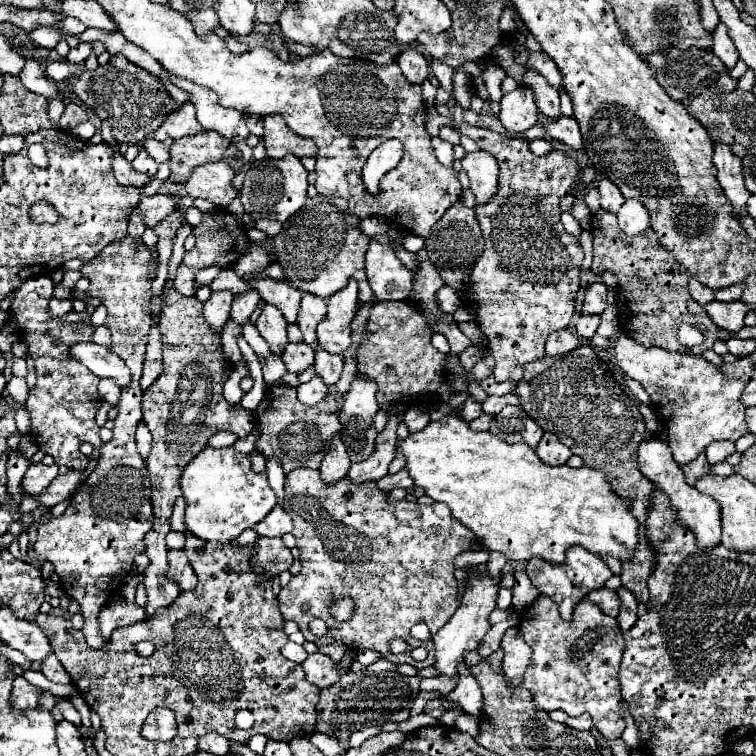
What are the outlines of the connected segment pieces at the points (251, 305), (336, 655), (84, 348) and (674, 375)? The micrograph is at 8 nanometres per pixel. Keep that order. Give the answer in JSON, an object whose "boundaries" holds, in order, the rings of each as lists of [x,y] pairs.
{"boundaries":[[[[250,290],[246,294],[238,294],[234,298],[234,302],[232,302],[232,312],[230,312],[232,320],[236,324],[240,324],[240,326],[242,324],[248,324],[250,322],[250,314],[256,310],[258,302],[260,302],[260,296],[254,290]]],[[[332,642],[328,646],[320,646],[320,652],[326,654],[326,656],[330,656],[332,660],[340,660],[344,656],[344,652],[346,652],[346,646],[340,644],[340,642]]],[[[94,342],[90,344],[74,344],[70,350],[76,360],[86,364],[98,378],[112,378],[120,388],[126,388],[130,384],[130,370],[120,360],[118,354],[108,352],[104,346],[98,346]]],[[[624,334],[616,338],[614,350],[620,370],[642,384],[654,408],[660,412],[676,464],[688,464],[714,440],[736,442],[746,434],[744,406],[740,402],[744,390],[742,380],[728,378],[718,366],[690,350],[670,352],[664,348],[646,348]]]]}

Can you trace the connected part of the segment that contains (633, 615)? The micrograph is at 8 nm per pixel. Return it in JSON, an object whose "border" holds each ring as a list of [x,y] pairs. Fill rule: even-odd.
{"border":[[[620,588],[618,590],[618,596],[622,600],[622,606],[620,606],[620,616],[618,616],[618,622],[620,622],[620,628],[622,630],[630,630],[636,620],[638,620],[638,602],[634,600],[632,592],[626,590],[626,588]]]}

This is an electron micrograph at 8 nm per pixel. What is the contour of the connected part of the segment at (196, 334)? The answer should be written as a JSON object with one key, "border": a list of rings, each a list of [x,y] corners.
{"border":[[[168,289],[167,298],[162,307],[161,317],[159,320],[160,332],[162,336],[162,352],[164,352],[164,374],[160,374],[160,378],[144,392],[142,398],[142,412],[144,412],[144,422],[152,432],[152,450],[150,456],[146,458],[146,468],[152,480],[152,512],[154,512],[154,524],[152,530],[146,534],[146,556],[150,558],[150,566],[146,570],[146,592],[148,592],[148,602],[146,602],[146,612],[148,616],[152,616],[158,608],[170,606],[176,596],[180,594],[176,584],[170,584],[166,580],[166,568],[168,568],[168,546],[166,546],[166,534],[170,532],[170,516],[174,510],[176,500],[182,496],[180,494],[180,474],[182,468],[194,458],[198,456],[198,452],[202,452],[202,448],[206,446],[208,438],[220,430],[230,430],[234,432],[238,438],[244,438],[252,432],[254,428],[254,416],[248,414],[240,404],[230,404],[226,402],[226,398],[222,396],[222,386],[228,380],[232,366],[230,362],[226,362],[224,354],[222,354],[222,342],[220,342],[220,334],[218,332],[210,332],[210,326],[206,324],[203,316],[203,303],[196,296],[184,297],[175,289]]]}

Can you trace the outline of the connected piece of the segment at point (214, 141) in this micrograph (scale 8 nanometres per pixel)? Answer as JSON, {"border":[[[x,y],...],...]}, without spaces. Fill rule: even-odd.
{"border":[[[214,130],[174,140],[170,148],[172,174],[168,180],[174,184],[186,182],[196,166],[208,164],[208,162],[220,162],[228,144],[230,140]]]}

